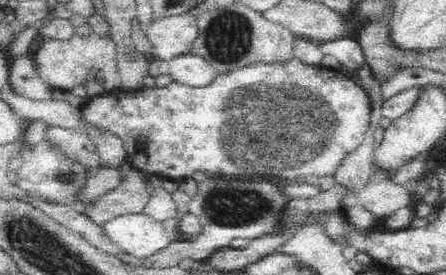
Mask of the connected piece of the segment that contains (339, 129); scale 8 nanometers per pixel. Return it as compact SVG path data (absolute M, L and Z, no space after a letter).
M291 55L289 58L274 60L273 62L257 61L243 65L243 67L235 67L229 71L217 72L215 79L209 85L197 87L171 82L165 87L147 88L139 90L136 94L125 96L123 92L107 92L106 95L93 97L87 103L81 106L81 110L88 121L92 123L100 123L103 127L110 129L113 133L120 135L126 145L126 158L134 163L134 167L144 169L144 171L156 171L163 177L172 177L179 179L179 182L188 178L196 170L204 172L218 173L219 175L243 175L252 176L273 176L281 180L290 181L296 179L304 179L306 177L322 177L325 174L333 174L337 169L337 165L341 163L341 159L350 150L359 147L364 140L365 132L369 123L371 123L371 102L366 89L352 76L348 76L345 72L337 69L328 69L317 63L305 63L297 57Z

